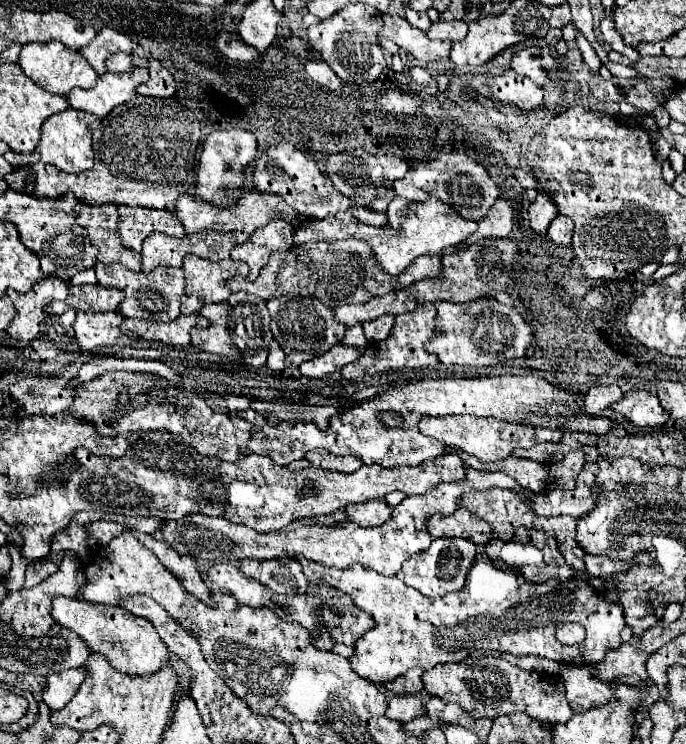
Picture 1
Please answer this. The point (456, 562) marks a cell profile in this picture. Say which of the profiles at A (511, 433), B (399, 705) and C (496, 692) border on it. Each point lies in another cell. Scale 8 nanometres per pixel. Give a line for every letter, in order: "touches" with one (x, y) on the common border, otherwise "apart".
A: apart
B: apart
C: apart

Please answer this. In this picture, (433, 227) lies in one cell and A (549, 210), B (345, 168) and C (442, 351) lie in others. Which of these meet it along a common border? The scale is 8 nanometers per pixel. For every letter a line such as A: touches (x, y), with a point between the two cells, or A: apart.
A: apart
B: touches (388, 204)
C: apart

